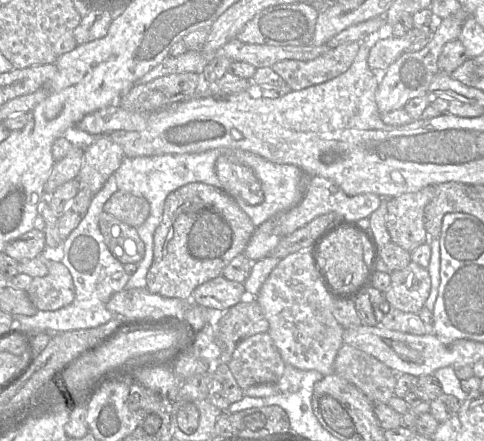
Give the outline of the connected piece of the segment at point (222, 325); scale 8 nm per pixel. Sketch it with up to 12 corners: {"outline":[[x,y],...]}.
{"outline":[[255,297],[214,316],[219,362],[228,364],[242,340],[268,332]]}

